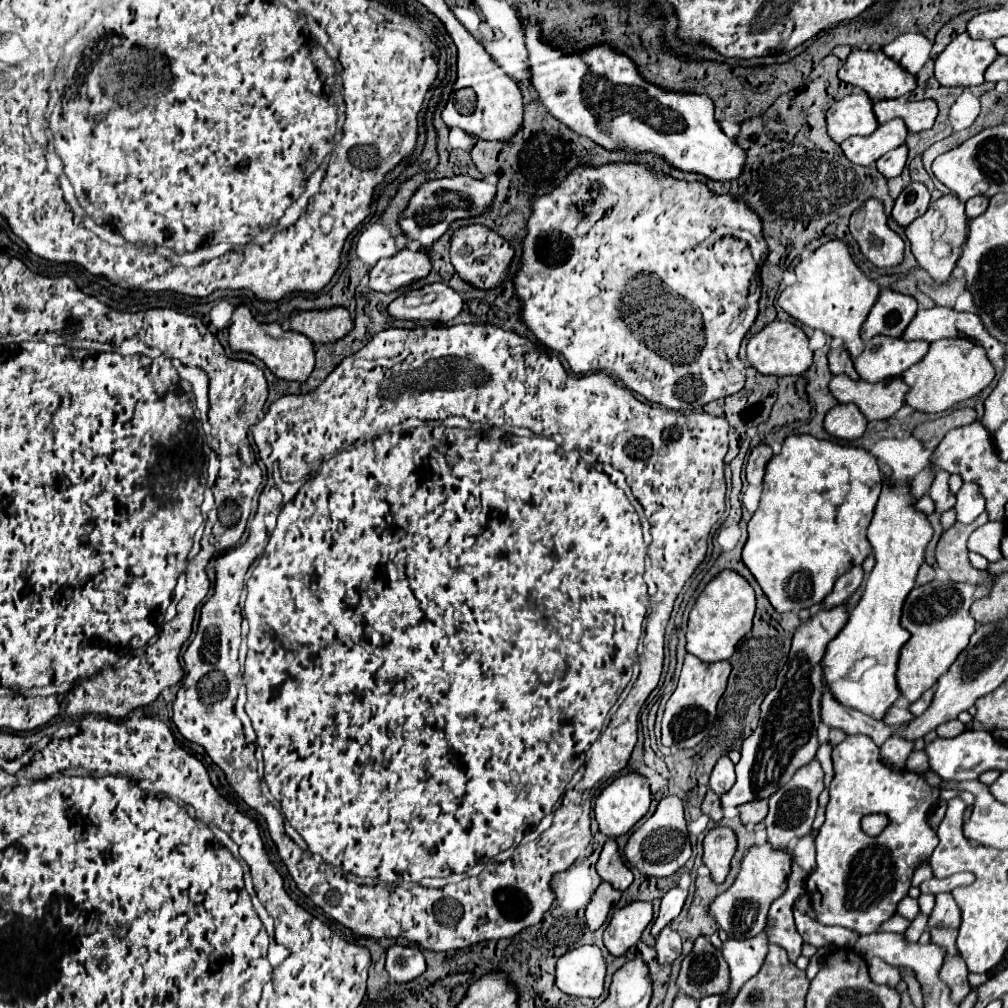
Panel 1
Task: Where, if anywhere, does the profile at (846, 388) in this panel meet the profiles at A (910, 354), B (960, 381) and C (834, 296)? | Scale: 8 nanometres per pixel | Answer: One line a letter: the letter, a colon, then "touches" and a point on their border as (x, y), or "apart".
A: touches (879, 381)
B: touches (907, 390)
C: apart

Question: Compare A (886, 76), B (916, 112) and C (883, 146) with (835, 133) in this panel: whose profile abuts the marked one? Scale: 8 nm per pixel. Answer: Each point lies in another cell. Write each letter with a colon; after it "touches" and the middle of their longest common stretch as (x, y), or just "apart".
A: touches (864, 93)
B: touches (874, 114)
C: touches (861, 135)

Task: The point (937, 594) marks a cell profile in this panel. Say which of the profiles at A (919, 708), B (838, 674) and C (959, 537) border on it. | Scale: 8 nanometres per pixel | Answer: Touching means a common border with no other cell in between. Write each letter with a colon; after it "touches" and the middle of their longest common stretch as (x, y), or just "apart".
A: touches (922, 695)
B: touches (905, 642)
C: touches (967, 582)

